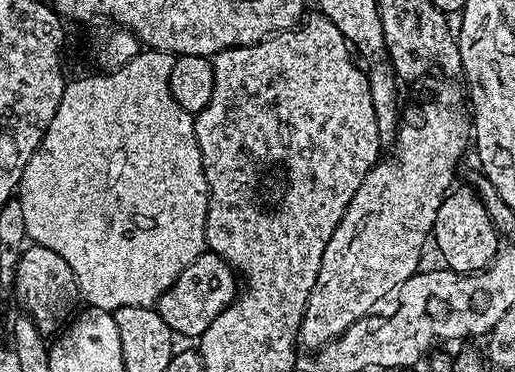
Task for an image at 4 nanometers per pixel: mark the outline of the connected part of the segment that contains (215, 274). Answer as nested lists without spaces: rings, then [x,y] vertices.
[[[204,252],[189,264],[189,268],[185,268],[185,272],[181,272],[181,276],[177,276],[177,280],[173,280],[171,287],[160,296],[157,309],[161,320],[169,324],[172,335],[184,334],[197,340],[205,328],[209,328],[209,324],[213,324],[213,320],[217,320],[217,316],[221,316],[221,312],[234,302],[236,293],[236,271],[221,256]]]

